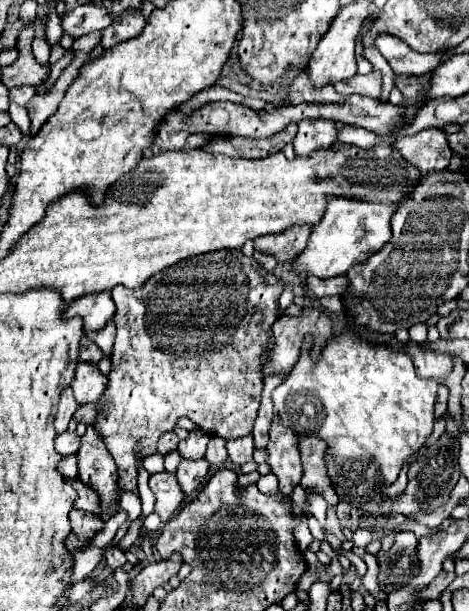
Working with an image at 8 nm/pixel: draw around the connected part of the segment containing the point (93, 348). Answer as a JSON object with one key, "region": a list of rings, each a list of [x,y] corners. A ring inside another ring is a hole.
{"region":[[[83,336],[81,338],[81,348],[79,348],[79,362],[93,362],[93,364],[97,364],[101,358],[103,358],[101,348],[95,342],[91,342],[87,336]]]}

